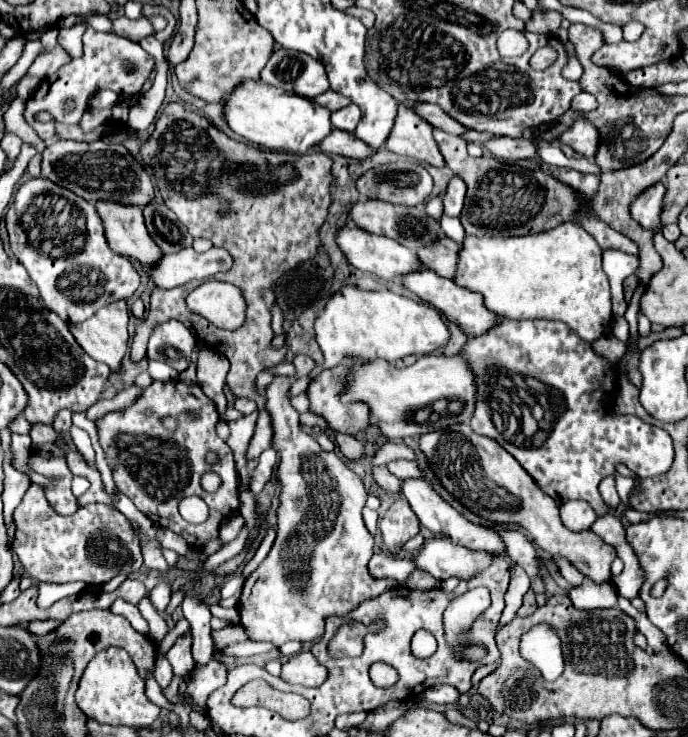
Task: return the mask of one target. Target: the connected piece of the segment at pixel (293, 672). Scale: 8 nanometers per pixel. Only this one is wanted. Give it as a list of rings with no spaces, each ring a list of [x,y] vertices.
[[[302,651],[282,663],[282,679],[288,683],[300,683],[306,687],[320,687],[328,677],[324,665],[316,661],[310,651]]]

